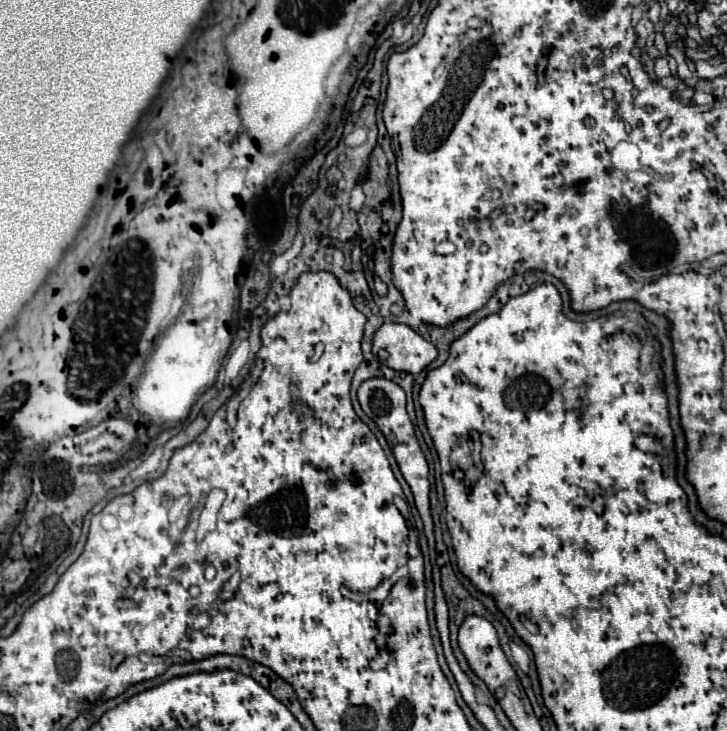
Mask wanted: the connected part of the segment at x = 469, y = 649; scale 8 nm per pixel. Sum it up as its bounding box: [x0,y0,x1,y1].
[459,616,521,686]

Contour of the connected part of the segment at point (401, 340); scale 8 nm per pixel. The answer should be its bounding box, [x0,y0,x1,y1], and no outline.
[373,322,437,376]

